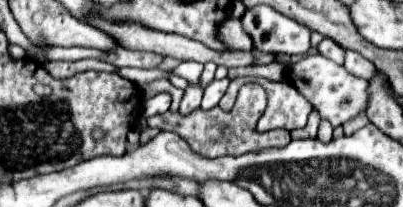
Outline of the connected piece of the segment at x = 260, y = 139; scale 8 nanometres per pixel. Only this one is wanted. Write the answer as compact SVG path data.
M248 83L242 87L242 93L238 95L238 101L230 113L224 113L220 107L214 107L210 111L196 109L190 115L180 115L180 113L162 113L148 117L146 123L150 129L160 129L160 131L172 131L178 133L182 139L188 141L188 145L202 157L222 157L222 155L244 155L250 151L266 149L266 147L284 147L286 143L292 141L290 131L268 131L268 133L258 133L256 131L256 121L260 119L262 111L266 109L266 91L256 85Z

